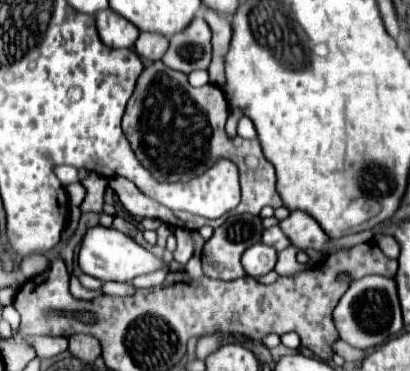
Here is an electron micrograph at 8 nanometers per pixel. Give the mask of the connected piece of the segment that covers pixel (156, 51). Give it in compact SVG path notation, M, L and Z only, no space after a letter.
M142 32L134 44L136 52L150 60L150 62L156 62L156 60L162 60L162 56L166 54L168 50L168 38L160 36L160 34L150 34L150 32Z

